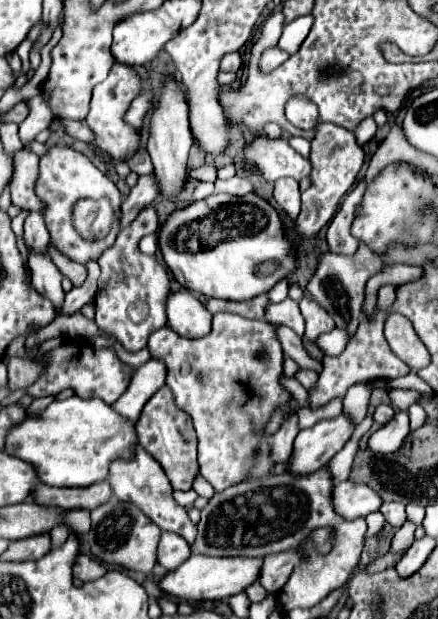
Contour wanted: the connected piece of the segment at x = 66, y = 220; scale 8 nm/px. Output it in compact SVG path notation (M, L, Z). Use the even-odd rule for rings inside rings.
M49 146L47 152L39 158L39 178L35 182L35 192L37 192L39 200L43 202L41 216L51 232L51 246L57 248L69 260L85 264L93 258L99 258L115 242L117 232L119 232L119 220L113 222L111 232L105 238L95 240L95 242L81 238L73 226L73 206L81 198L103 198L103 196L109 198L111 206L115 210L115 216L119 216L119 206L121 206L121 196L119 196L117 186L99 168L95 168L93 162L87 156L83 156L81 152L77 152L69 146L65 146L65 148Z

